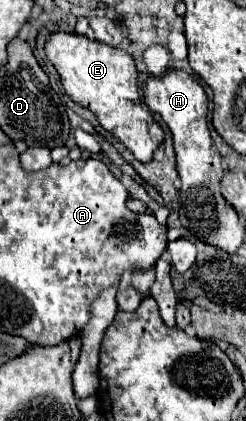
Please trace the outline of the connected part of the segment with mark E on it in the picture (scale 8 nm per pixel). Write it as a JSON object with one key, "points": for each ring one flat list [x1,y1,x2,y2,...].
{"points":[[52,32,44,52,58,70,66,96,94,112,100,126,130,148,140,162,150,162,154,150,164,142,164,132,154,120,152,112,140,100,138,72,132,56,126,50,68,32]]}

